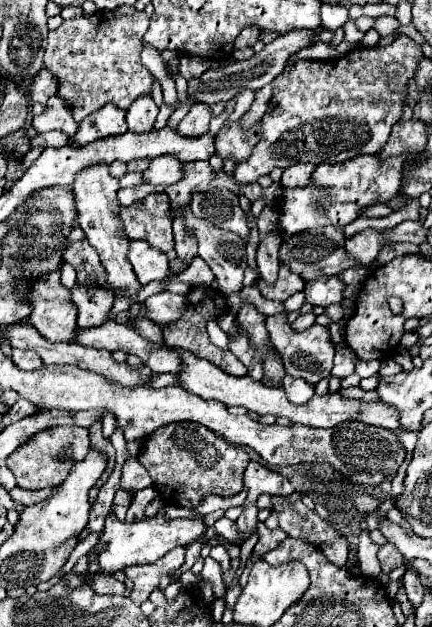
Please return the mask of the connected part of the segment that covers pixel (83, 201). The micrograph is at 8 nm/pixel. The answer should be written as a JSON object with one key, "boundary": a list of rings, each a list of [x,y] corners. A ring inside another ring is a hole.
{"boundary":[[[107,164],[91,166],[83,170],[83,174],[77,174],[73,182],[73,192],[77,198],[77,210],[79,210],[79,226],[85,232],[87,242],[99,252],[101,264],[107,272],[107,286],[115,294],[115,298],[131,298],[141,290],[141,284],[131,268],[131,262],[127,260],[127,242],[129,238],[123,238],[123,228],[119,226],[119,220],[115,214],[119,212],[117,192],[119,182],[109,174]]]}

